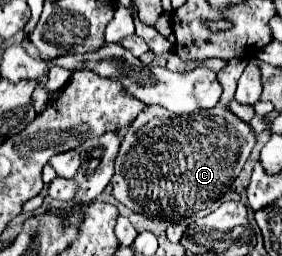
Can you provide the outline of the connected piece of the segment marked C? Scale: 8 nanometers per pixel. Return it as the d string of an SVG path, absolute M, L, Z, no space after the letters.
M233 58L225 64L225 68L219 72L219 82L223 86L223 94L221 94L219 104L211 110L195 110L191 114L177 116L177 114L171 114L169 110L165 110L163 106L147 106L135 118L135 122L129 126L127 134L123 136L117 164L115 164L115 176L111 180L113 196L121 204L125 204L129 210L143 214L147 218L153 218L153 220L177 222L181 218L187 218L187 216L193 216L193 214L205 210L211 202L219 200L219 196L223 196L231 188L233 180L243 170L243 164L249 158L249 154L257 142L251 126L247 122L243 122L241 118L237 118L227 108L227 104L233 100L237 80L239 80L241 72L245 70L245 66L247 66L247 62L239 60L239 58Z

